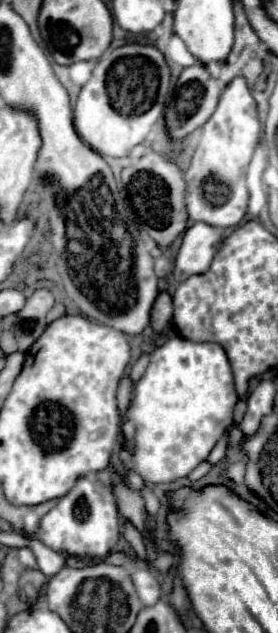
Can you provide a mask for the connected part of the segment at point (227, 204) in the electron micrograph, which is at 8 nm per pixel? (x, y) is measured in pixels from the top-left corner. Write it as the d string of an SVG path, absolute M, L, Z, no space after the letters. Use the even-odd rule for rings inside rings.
M237 76L223 90L213 116L203 126L203 136L193 154L187 180L187 212L193 222L205 222L217 228L237 226L247 212L247 166L259 144L261 122L257 120L257 104L247 80Z

